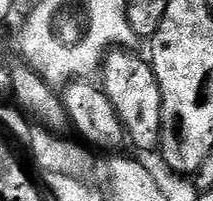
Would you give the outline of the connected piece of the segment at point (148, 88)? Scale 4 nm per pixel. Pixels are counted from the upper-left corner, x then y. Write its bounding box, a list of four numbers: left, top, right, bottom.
[101,49,161,153]

